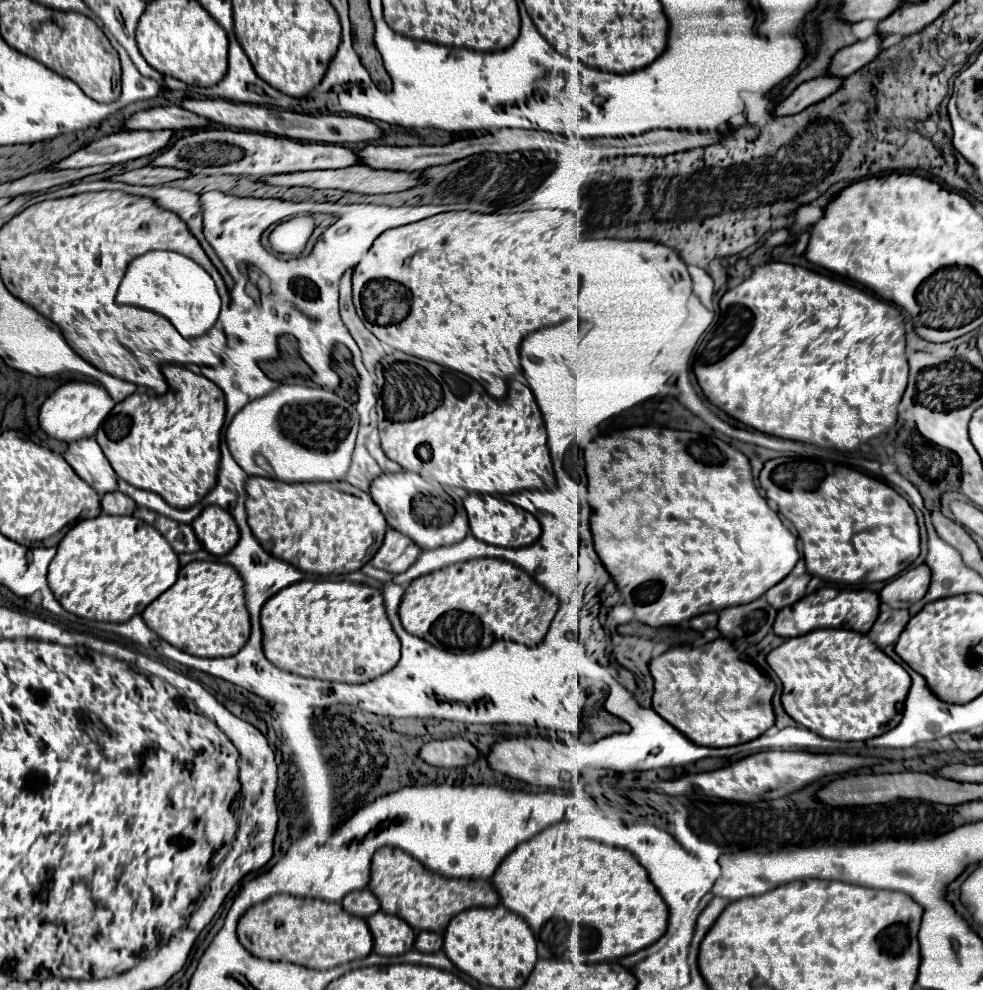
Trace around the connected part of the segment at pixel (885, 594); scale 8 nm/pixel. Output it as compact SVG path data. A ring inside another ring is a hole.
M921 564L913 570L907 570L893 578L881 592L881 602L889 604L891 608L909 608L919 602L931 582L931 570L927 564Z

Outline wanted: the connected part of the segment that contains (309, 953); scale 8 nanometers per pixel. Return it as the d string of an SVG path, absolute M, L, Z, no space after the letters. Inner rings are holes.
M287 894L271 896L251 906L237 924L237 938L257 958L295 962L299 966L327 970L355 958L365 958L373 950L373 936L367 920L351 916L339 902L295 898Z

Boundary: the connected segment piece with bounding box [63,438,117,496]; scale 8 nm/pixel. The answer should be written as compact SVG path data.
M95 438L77 440L69 444L67 452L63 454L69 466L99 494L107 494L117 490L117 474L111 468L109 460L101 452Z

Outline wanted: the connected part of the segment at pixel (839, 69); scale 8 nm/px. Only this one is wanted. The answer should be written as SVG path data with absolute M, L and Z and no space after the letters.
M873 34L863 42L855 42L851 46L841 48L833 58L831 64L827 68L829 76L839 76L839 78L847 78L853 72L861 70L865 64L869 64L873 58L877 58L877 54L881 52L881 42L883 38Z

